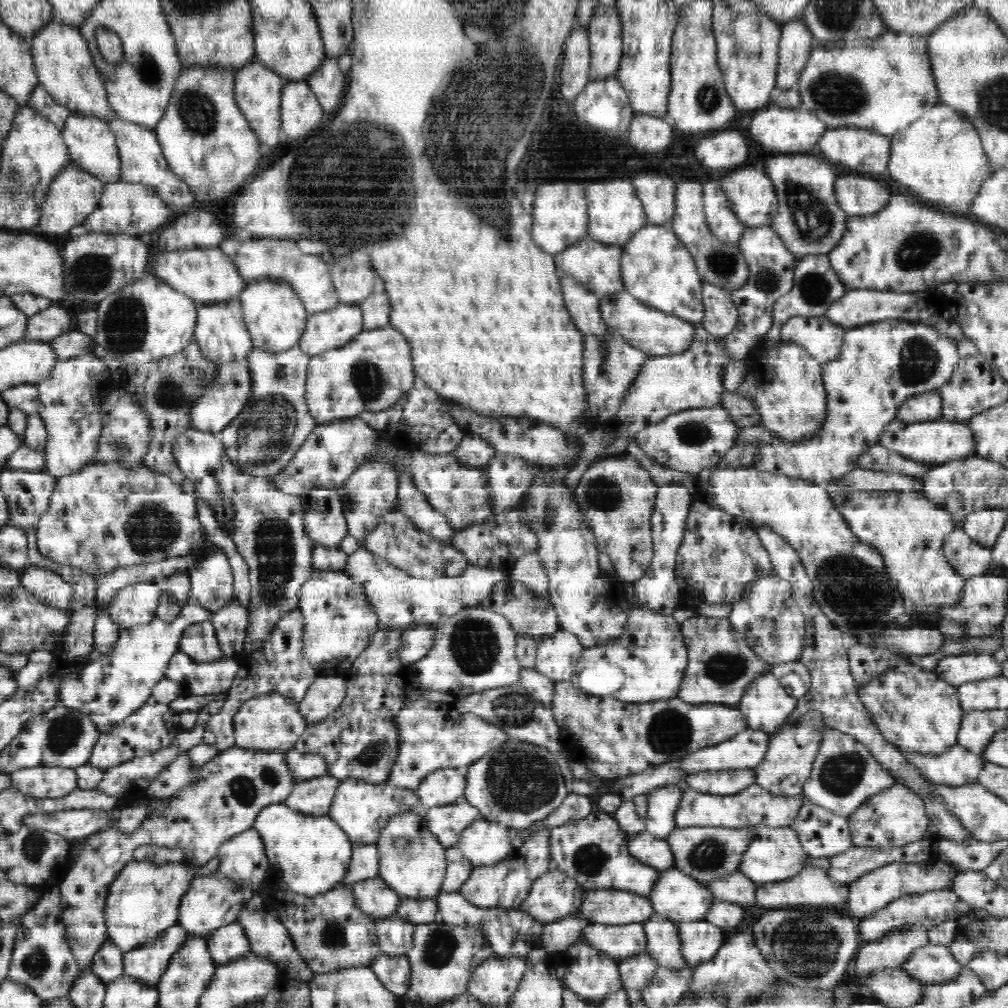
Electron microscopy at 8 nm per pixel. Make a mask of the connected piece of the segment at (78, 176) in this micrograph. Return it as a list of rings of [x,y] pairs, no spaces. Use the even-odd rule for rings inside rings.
[[[74,164],[64,167],[50,184],[48,193],[41,206],[41,216],[38,226],[42,232],[64,234],[81,222],[98,206],[104,192],[104,183],[92,173],[82,170]]]

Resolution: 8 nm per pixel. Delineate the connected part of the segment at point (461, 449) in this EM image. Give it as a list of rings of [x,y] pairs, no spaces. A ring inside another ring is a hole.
[[[466,435],[462,442],[454,448],[456,459],[464,466],[470,468],[483,468],[495,456],[495,448],[482,437]]]

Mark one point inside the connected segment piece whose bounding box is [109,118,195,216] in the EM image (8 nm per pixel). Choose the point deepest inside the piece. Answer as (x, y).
(141, 160)

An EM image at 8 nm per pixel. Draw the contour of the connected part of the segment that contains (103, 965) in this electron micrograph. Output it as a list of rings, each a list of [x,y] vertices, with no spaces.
[[[111,942],[105,943],[92,959],[89,970],[104,983],[114,982],[116,978],[124,975],[124,952]]]

